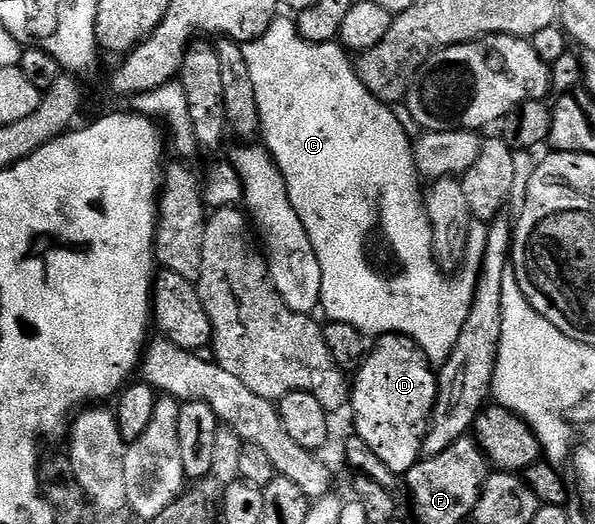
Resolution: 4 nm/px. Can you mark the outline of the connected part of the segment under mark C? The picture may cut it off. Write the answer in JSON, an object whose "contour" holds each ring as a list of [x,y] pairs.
{"contour":[[[278,16],[266,28],[261,38],[244,46],[246,64],[250,68],[250,77],[254,80],[254,96],[260,113],[260,128],[262,142],[272,159],[276,161],[277,168],[282,172],[286,180],[286,192],[290,196],[290,204],[294,204],[294,212],[298,212],[298,220],[302,220],[302,228],[306,228],[306,236],[310,236],[310,244],[314,244],[314,256],[318,256],[318,268],[322,268],[322,296],[320,304],[325,319],[341,322],[342,324],[354,324],[363,334],[371,338],[381,338],[387,334],[400,334],[410,340],[414,340],[416,347],[428,357],[433,367],[439,368],[450,356],[454,344],[458,344],[458,332],[462,332],[462,324],[466,324],[466,316],[470,312],[473,302],[473,293],[476,290],[476,281],[470,280],[470,270],[462,270],[455,275],[451,282],[449,275],[440,269],[436,263],[436,253],[432,250],[432,225],[428,219],[428,213],[423,208],[417,209],[417,214],[408,214],[404,218],[405,226],[394,232],[394,242],[378,242],[378,246],[365,246],[365,235],[369,227],[372,227],[374,208],[381,203],[388,204],[391,200],[391,190],[412,190],[418,183],[418,171],[416,168],[416,155],[414,142],[395,118],[395,109],[391,105],[379,102],[372,93],[362,84],[362,80],[356,74],[356,67],[349,51],[345,50],[339,41],[330,42],[307,42],[300,37],[295,21],[288,16]]]}

